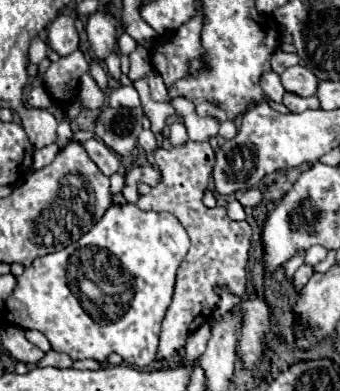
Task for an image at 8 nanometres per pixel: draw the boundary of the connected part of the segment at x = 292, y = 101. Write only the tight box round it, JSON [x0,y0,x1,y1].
[283,94,319,112]

